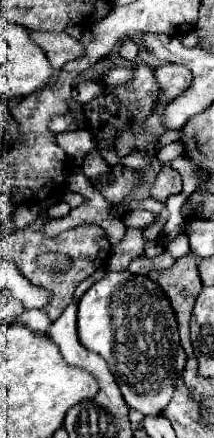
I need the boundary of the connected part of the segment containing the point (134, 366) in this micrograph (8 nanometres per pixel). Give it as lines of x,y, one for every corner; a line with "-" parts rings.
122,271
108,273
94,283
78,303
78,339
88,351
106,359
128,407
144,415
160,415
170,403
174,385
184,371
186,353
178,341
178,323
170,301
150,279

